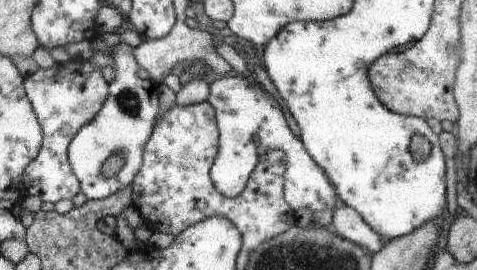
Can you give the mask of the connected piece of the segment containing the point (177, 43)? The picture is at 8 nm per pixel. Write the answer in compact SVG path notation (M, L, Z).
M180 20L175 22L168 36L154 40L143 39L141 45L138 45L133 50L133 53L139 62L139 66L148 71L149 79L155 85L160 85L167 73L178 72L181 68L190 65L193 60L201 60L208 63L210 70L214 70L218 74L233 74L233 68L216 51L218 42L219 40L216 40L216 36L214 36L214 30L200 31L200 29L192 29Z

